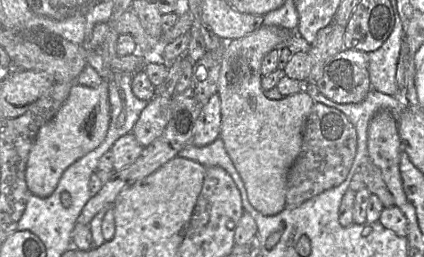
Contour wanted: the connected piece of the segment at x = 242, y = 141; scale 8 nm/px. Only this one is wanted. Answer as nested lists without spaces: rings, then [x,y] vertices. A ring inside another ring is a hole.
[[[263,25],[242,38],[224,42],[218,81],[218,95],[221,101],[220,137],[244,183],[250,204],[264,216],[277,215],[286,207],[287,174],[300,153],[306,122],[314,104],[313,99],[304,89],[279,100],[268,99],[262,89],[263,58],[274,49],[287,48],[287,40],[291,35],[291,30]]]

